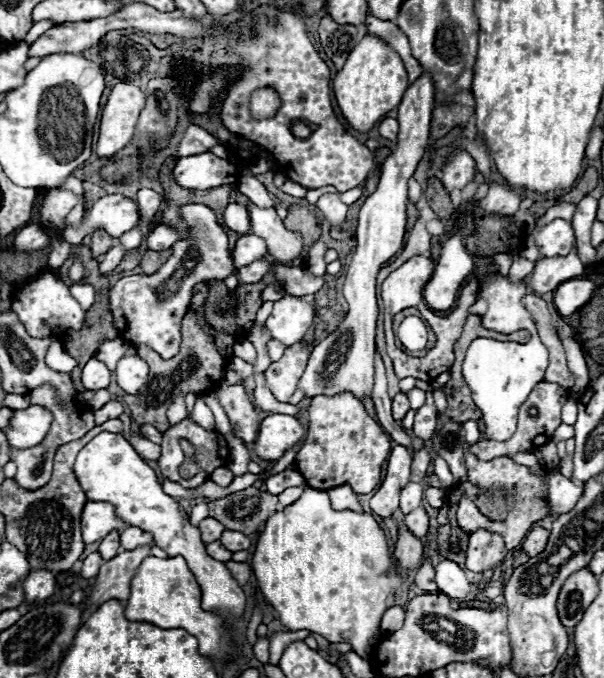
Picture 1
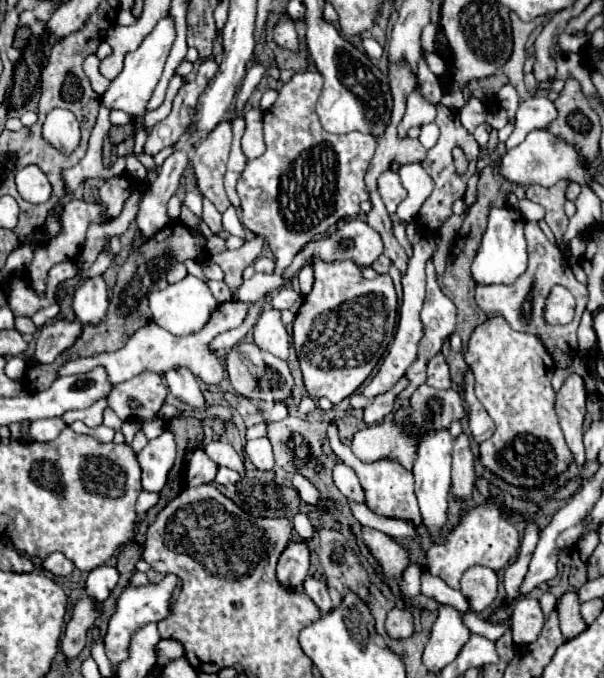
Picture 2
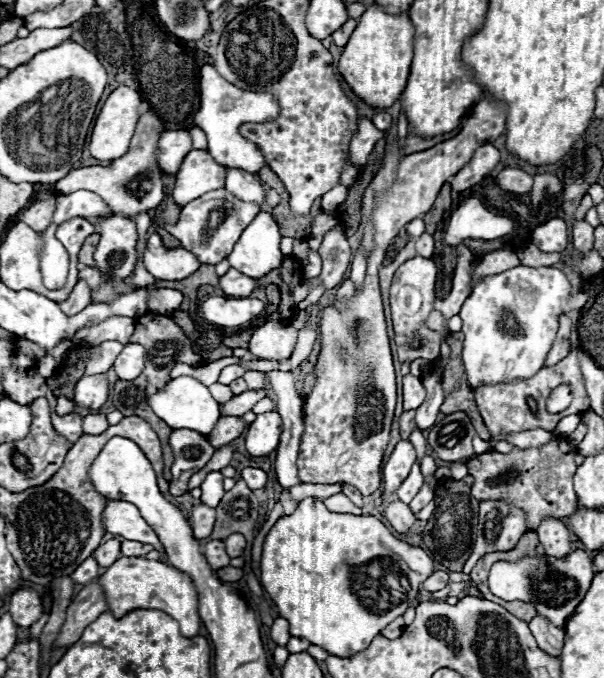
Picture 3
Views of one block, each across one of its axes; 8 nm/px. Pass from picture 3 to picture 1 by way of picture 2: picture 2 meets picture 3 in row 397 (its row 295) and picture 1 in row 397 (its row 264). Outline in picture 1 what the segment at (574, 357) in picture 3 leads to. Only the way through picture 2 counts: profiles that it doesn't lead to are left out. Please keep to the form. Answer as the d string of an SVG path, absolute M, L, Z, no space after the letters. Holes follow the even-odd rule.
M540 382L534 386L534 390L530 392L528 400L520 406L520 414L518 414L518 428L514 432L514 436L506 442L496 442L496 440L480 440L476 444L472 444L468 450L472 454L476 454L478 460L494 460L498 456L508 456L508 454L514 454L514 452L528 452L536 446L542 446L546 444L554 430L560 426L560 410L562 406L568 402L568 390L566 388L560 388L558 384L548 384L548 382Z

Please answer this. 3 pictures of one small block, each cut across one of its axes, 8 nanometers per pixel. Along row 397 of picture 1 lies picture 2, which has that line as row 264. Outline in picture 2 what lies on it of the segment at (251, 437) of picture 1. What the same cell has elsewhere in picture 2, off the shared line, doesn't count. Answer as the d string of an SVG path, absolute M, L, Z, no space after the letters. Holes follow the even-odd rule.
M256 236L252 240L246 240L244 246L238 248L238 250L224 250L224 252L212 256L212 260L224 270L224 274L226 274L224 282L228 284L228 288L232 292L236 292L240 288L244 268L248 264L252 264L260 256L262 244L264 244L264 238L262 236Z

